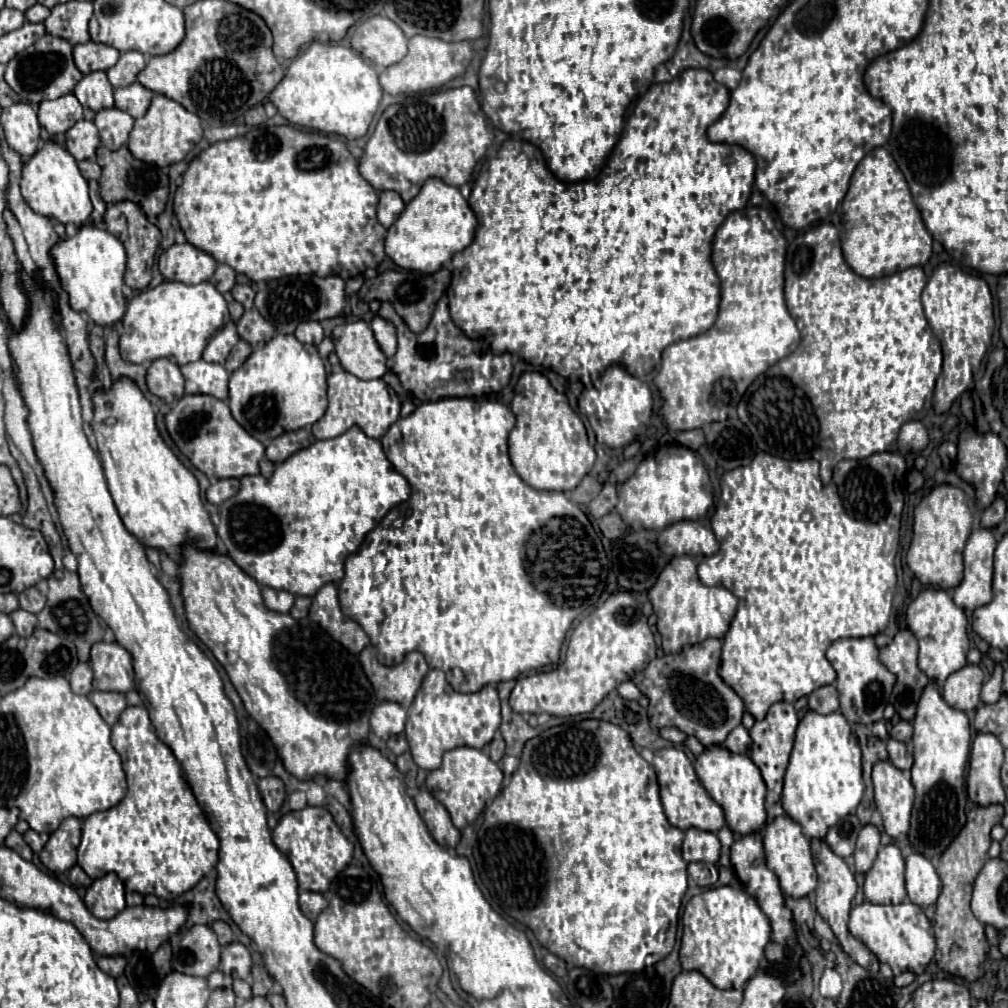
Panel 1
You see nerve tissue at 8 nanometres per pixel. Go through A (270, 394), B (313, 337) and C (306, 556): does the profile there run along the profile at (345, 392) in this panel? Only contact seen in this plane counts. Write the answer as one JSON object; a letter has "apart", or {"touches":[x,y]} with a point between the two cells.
{"A":{"touches":[326,398]},"B":"apart","C":{"touches":[348,429]}}

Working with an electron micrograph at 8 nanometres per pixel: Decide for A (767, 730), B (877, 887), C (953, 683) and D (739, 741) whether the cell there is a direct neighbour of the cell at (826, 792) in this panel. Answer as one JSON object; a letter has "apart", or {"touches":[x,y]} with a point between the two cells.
{"A":{"touches":[789,758]},"B":"apart","C":"apart","D":"apart"}

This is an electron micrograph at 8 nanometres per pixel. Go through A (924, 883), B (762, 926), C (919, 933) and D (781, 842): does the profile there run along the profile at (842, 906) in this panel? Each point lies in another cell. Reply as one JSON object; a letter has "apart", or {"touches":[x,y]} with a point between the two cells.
{"A":"apart","B":"apart","C":{"touches":[859,939]},"D":{"touches":[814,865]}}

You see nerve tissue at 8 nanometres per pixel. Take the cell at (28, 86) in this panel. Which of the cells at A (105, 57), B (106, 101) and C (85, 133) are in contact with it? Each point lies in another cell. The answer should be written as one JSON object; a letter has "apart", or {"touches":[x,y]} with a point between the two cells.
{"A":{"touches":[75,62]},"B":{"touches":[77,83]},"C":"apart"}

